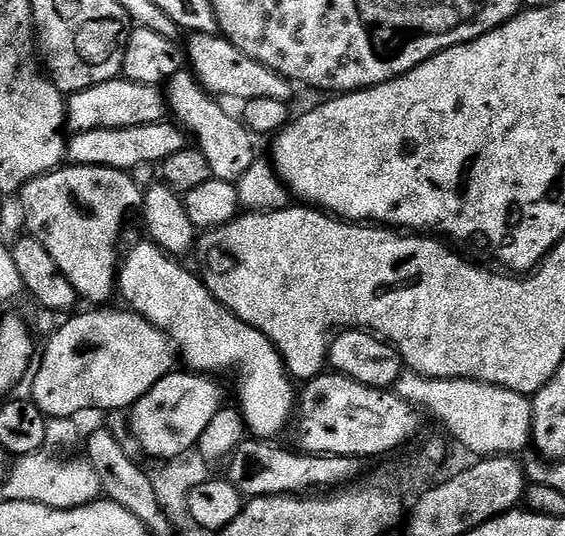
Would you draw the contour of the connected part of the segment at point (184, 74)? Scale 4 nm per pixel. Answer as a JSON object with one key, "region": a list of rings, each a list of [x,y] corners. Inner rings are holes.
{"region":[[[190,70],[178,71],[166,84],[168,108],[176,122],[190,136],[197,136],[196,146],[209,163],[212,178],[237,183],[249,166],[257,161],[254,136],[240,118],[227,113],[214,96],[207,93]]]}

